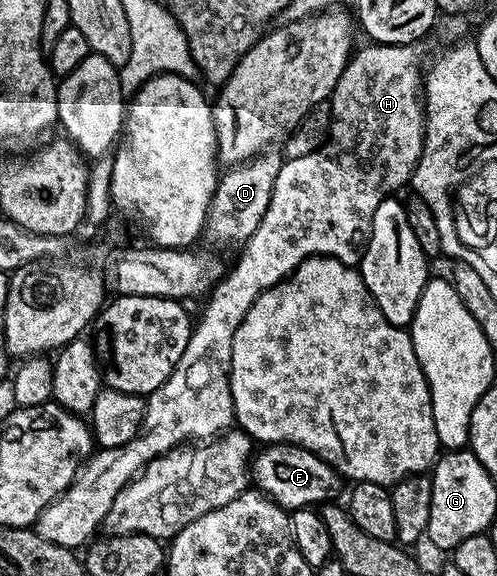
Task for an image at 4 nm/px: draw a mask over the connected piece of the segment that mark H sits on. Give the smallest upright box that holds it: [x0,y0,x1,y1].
[33,45,424,549]

